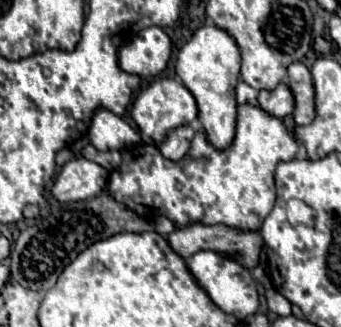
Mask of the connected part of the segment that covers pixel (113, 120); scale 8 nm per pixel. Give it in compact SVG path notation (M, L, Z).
M100 108L90 122L88 128L90 142L98 150L126 150L140 144L140 134L132 130L120 116L114 112Z

